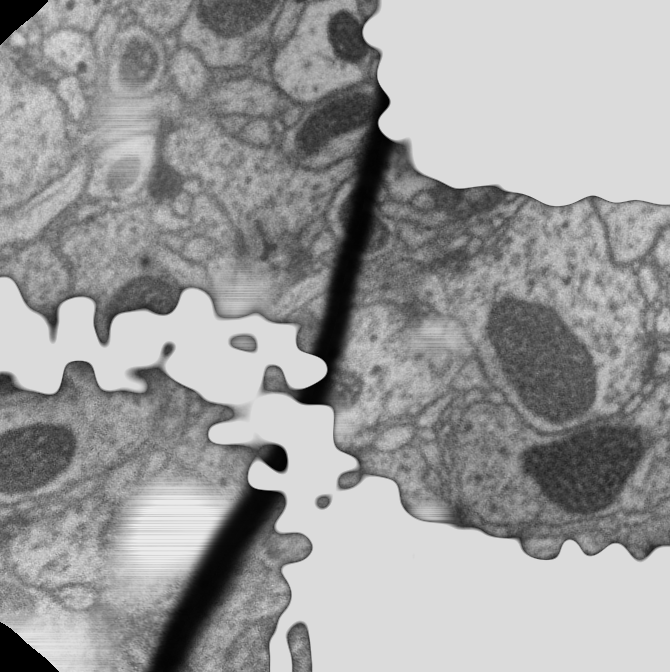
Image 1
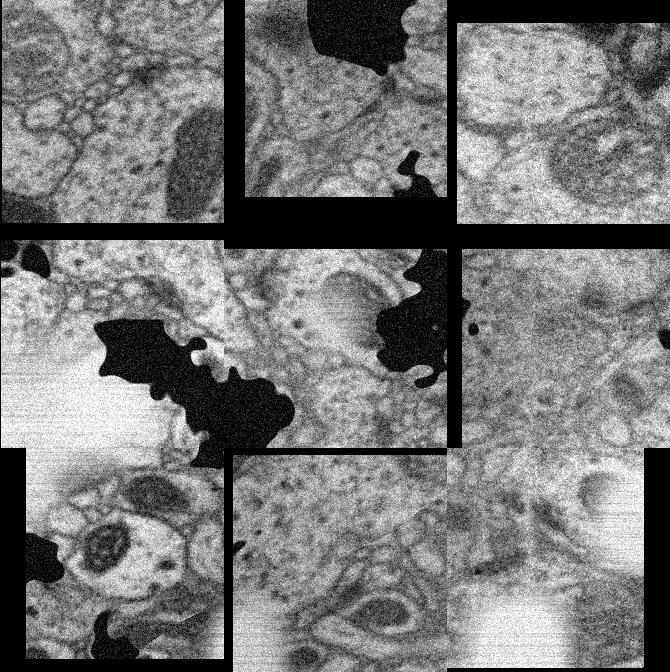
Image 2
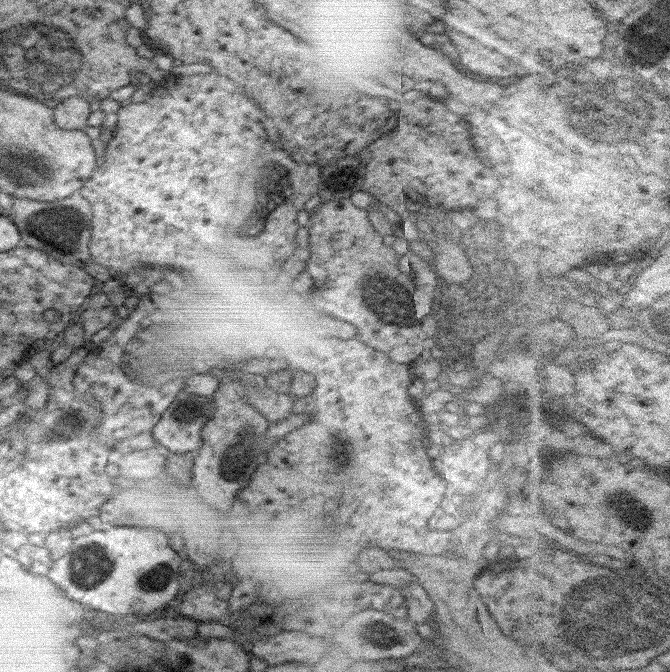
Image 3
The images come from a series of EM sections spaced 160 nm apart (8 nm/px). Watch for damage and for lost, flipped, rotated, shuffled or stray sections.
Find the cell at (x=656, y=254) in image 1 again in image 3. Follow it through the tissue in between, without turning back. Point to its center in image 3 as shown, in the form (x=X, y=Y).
(x=72, y=113)

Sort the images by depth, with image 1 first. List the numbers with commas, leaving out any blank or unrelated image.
1, 2, 3

